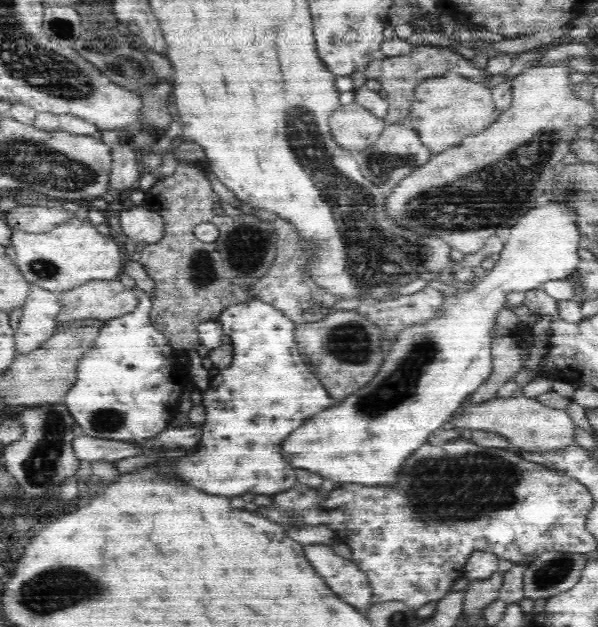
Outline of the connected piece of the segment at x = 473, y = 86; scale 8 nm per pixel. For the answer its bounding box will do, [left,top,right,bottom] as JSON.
[408,73,496,152]

